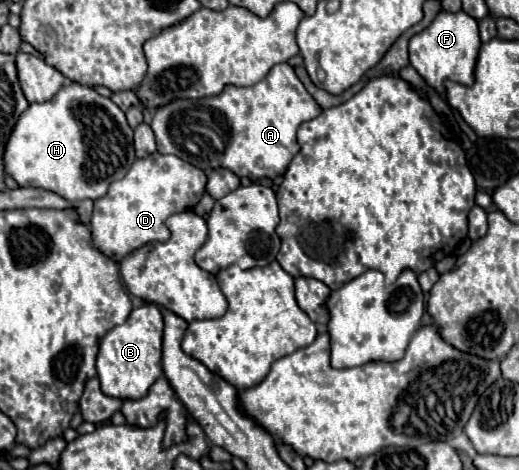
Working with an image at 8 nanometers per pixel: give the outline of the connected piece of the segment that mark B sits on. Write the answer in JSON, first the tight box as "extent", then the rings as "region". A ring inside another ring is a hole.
{"extent":[96,304,164,400],"region":[[[144,304],[134,308],[124,324],[114,326],[100,340],[96,368],[104,394],[120,400],[136,400],[148,394],[152,382],[162,376],[162,332],[164,316],[160,308],[154,304]]]}

